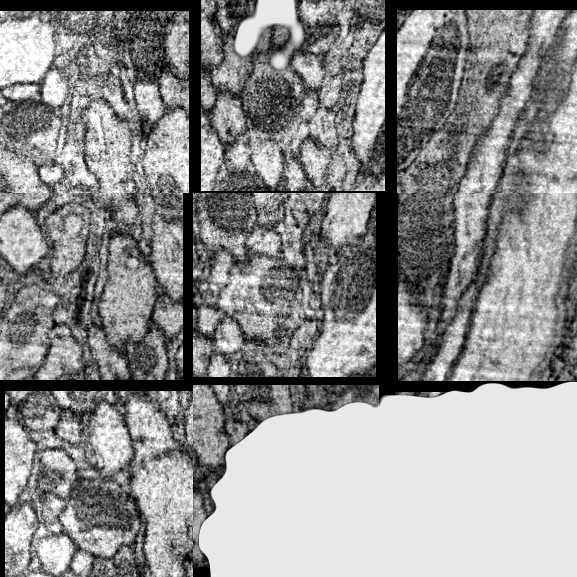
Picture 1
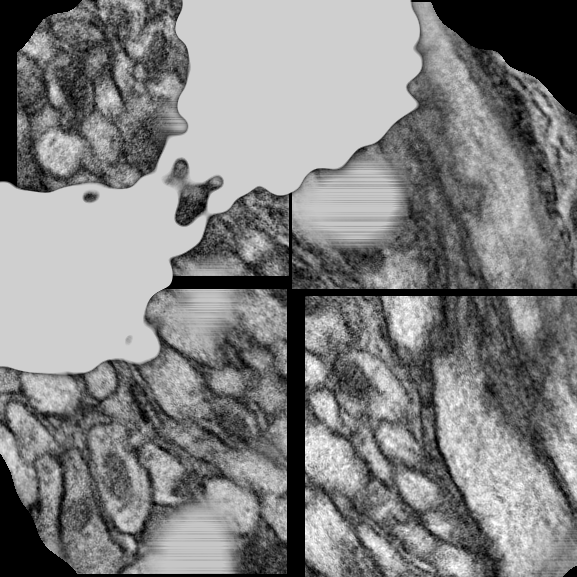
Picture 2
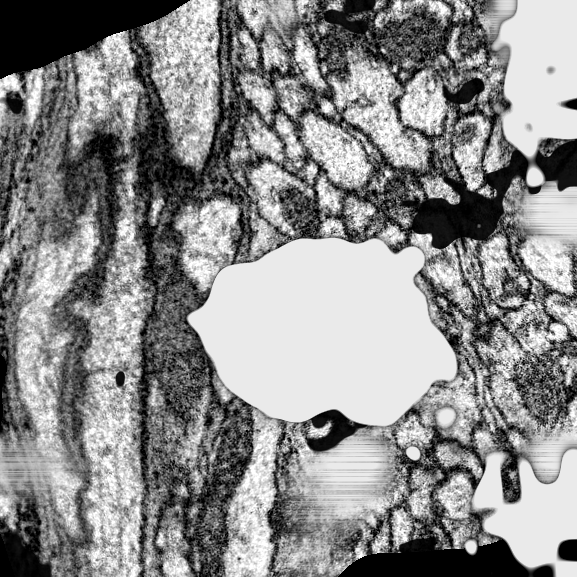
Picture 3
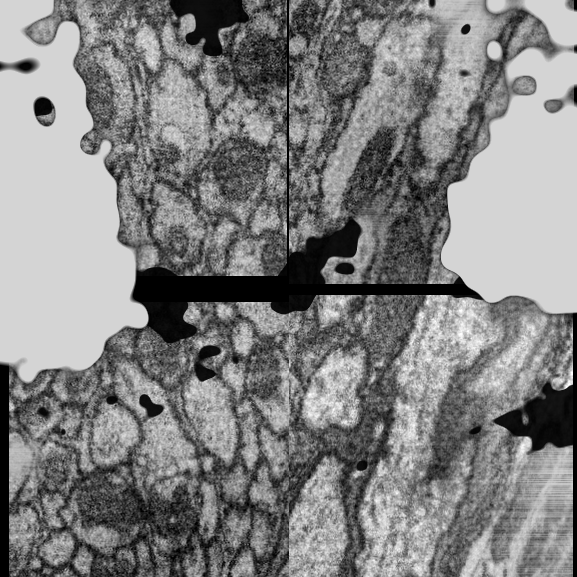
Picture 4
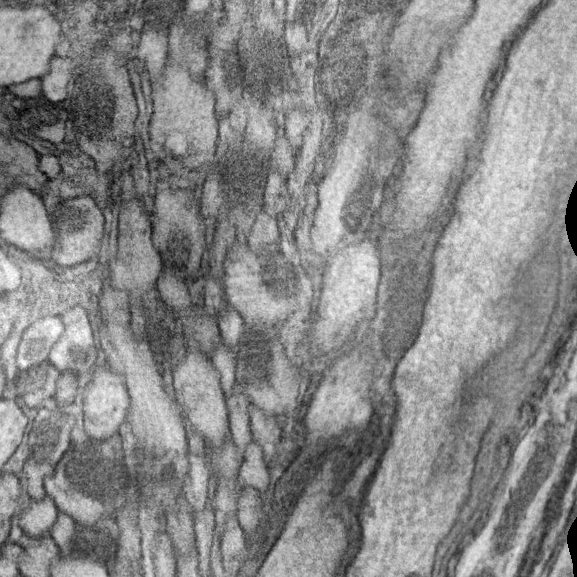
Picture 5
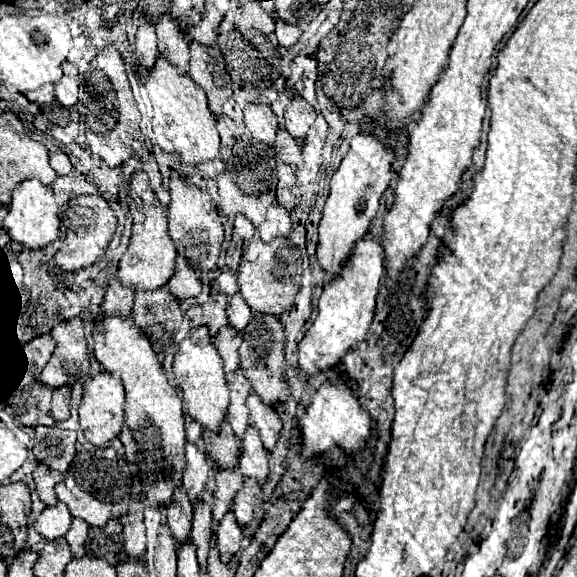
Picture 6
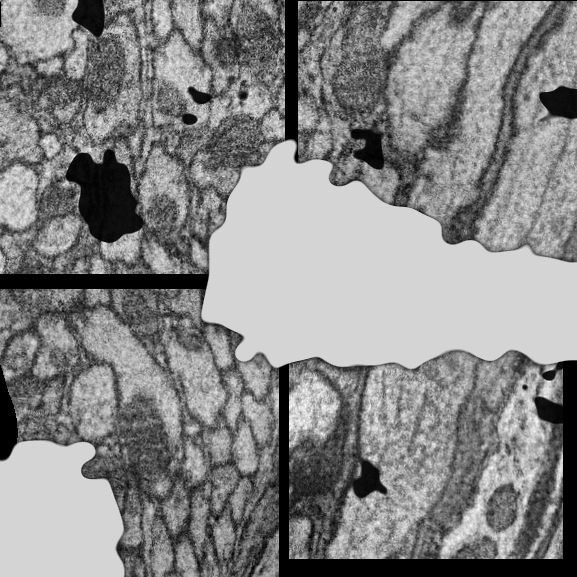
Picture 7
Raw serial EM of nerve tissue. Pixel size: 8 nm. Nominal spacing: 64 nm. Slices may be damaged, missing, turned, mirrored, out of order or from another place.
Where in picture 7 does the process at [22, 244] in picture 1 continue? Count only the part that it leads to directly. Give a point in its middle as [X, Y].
[11, 204]

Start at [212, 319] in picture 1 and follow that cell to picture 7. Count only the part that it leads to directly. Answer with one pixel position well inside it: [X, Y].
[200, 256]

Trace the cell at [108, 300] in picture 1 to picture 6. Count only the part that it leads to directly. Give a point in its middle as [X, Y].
[150, 262]

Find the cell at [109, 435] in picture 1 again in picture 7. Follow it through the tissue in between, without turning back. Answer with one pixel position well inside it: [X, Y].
[94, 397]

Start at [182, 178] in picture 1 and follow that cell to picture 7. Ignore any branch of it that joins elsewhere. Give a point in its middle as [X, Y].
[182, 87]

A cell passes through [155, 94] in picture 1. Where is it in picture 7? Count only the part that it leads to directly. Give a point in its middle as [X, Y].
[162, 24]

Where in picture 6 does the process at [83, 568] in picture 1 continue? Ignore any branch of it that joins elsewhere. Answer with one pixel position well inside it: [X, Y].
[77, 536]

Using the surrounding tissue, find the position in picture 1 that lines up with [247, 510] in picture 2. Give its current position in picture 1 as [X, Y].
[118, 448]

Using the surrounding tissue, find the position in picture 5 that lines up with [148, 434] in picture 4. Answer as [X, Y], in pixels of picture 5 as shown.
[140, 414]

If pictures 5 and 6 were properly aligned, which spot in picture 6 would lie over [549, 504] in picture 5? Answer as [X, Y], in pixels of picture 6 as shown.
[553, 516]

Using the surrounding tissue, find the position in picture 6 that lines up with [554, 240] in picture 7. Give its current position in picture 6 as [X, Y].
[556, 234]

